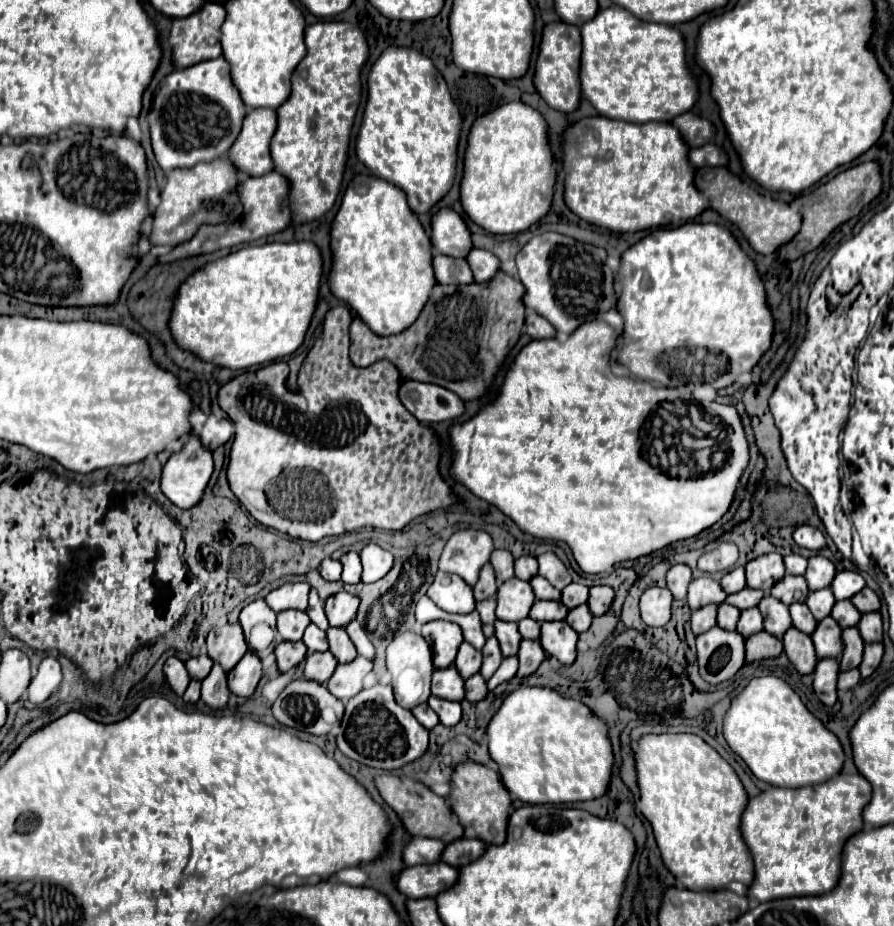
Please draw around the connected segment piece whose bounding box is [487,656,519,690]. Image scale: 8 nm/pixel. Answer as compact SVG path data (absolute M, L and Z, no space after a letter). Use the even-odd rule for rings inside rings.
M509 656L509 658L505 658L505 660L501 662L501 666L497 668L497 672L493 674L493 678L487 682L487 688L489 688L489 690L495 690L501 682L511 680L511 678L517 674L517 666L519 666L517 656Z

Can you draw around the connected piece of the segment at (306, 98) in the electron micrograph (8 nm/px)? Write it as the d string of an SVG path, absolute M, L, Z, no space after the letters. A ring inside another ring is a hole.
M317 22L313 26L307 26L305 44L307 56L301 60L293 74L293 92L289 100L277 108L279 124L271 140L271 158L275 162L275 172L283 174L291 182L291 210L295 224L321 218L333 208L339 196L349 158L351 128L361 104L361 70L369 58L367 36L361 28L349 22Z

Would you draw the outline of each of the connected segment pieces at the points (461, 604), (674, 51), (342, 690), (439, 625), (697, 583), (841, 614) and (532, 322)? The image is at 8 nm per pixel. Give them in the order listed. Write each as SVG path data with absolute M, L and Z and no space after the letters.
M439 572L431 588L427 590L427 596L447 612L469 614L471 610L475 610L473 586L469 586L461 576Z
M613 6L583 24L581 36L583 96L603 116L625 122L671 122L699 100L699 84L687 64L685 38L677 28L643 22L625 8Z
M357 656L353 662L339 664L335 674L327 682L329 692L343 702L351 700L355 694L359 694L363 690L363 678L367 672L371 672L371 668L373 668L371 660L367 660L363 656Z
M429 622L421 630L423 638L431 642L433 664L437 668L447 668L455 662L459 644L463 642L463 632L453 622Z
M697 578L689 586L687 602L689 602L691 610L695 610L695 608L703 608L707 604L719 604L725 598L727 598L727 594L723 592L719 582L711 580L711 578Z
M841 600L841 602L835 604L831 616L839 622L841 628L849 628L849 626L859 624L859 620L861 620L863 614L851 604L851 600Z
M527 312L527 320L525 320L525 332L533 338L533 340L545 340L545 338L553 338L557 332L555 328L543 320L543 316L539 316L537 312Z

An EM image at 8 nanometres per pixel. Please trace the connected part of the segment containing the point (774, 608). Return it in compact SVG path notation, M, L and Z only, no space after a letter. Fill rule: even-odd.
M767 596L761 600L759 610L763 612L765 618L765 630L777 638L783 638L783 632L791 626L791 616L789 616L789 606L775 600L773 596Z

